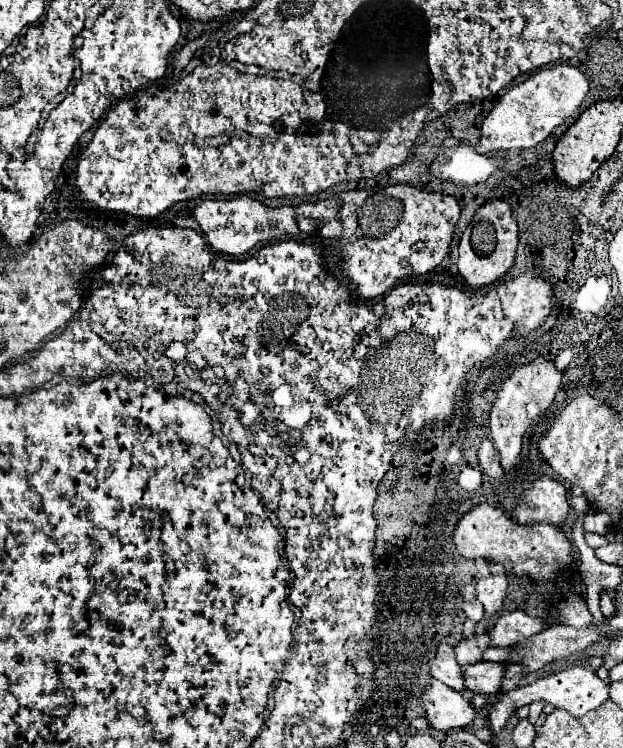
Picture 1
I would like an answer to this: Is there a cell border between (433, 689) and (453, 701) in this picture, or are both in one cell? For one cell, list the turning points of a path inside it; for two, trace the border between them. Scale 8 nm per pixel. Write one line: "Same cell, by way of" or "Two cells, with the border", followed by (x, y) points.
Same cell, by way of (440, 701)

